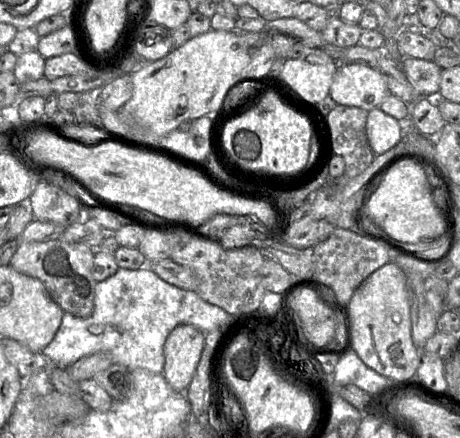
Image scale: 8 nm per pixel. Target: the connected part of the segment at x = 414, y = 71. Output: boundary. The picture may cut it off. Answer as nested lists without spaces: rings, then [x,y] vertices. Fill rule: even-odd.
[[[405,57],[401,69],[410,81],[415,100],[438,97],[442,69],[433,61]]]

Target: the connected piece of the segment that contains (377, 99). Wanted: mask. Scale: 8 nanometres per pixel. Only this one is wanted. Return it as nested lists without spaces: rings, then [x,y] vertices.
[[[360,63],[339,65],[329,92],[336,104],[366,111],[379,107],[387,94],[383,74]]]

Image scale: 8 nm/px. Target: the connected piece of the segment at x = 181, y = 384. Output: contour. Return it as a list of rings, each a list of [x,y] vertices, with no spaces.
[[[193,325],[176,326],[164,344],[164,375],[168,385],[177,392],[188,388],[201,358],[205,333]]]

